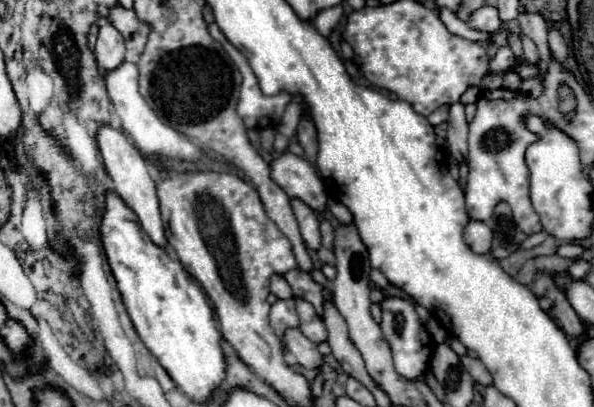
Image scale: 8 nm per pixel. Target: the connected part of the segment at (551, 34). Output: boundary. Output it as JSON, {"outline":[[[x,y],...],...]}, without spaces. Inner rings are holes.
{"outline":[[[548,28],[548,42],[550,42],[550,50],[552,54],[562,62],[566,64],[566,52],[568,52],[568,46],[560,34],[558,28]]]}

